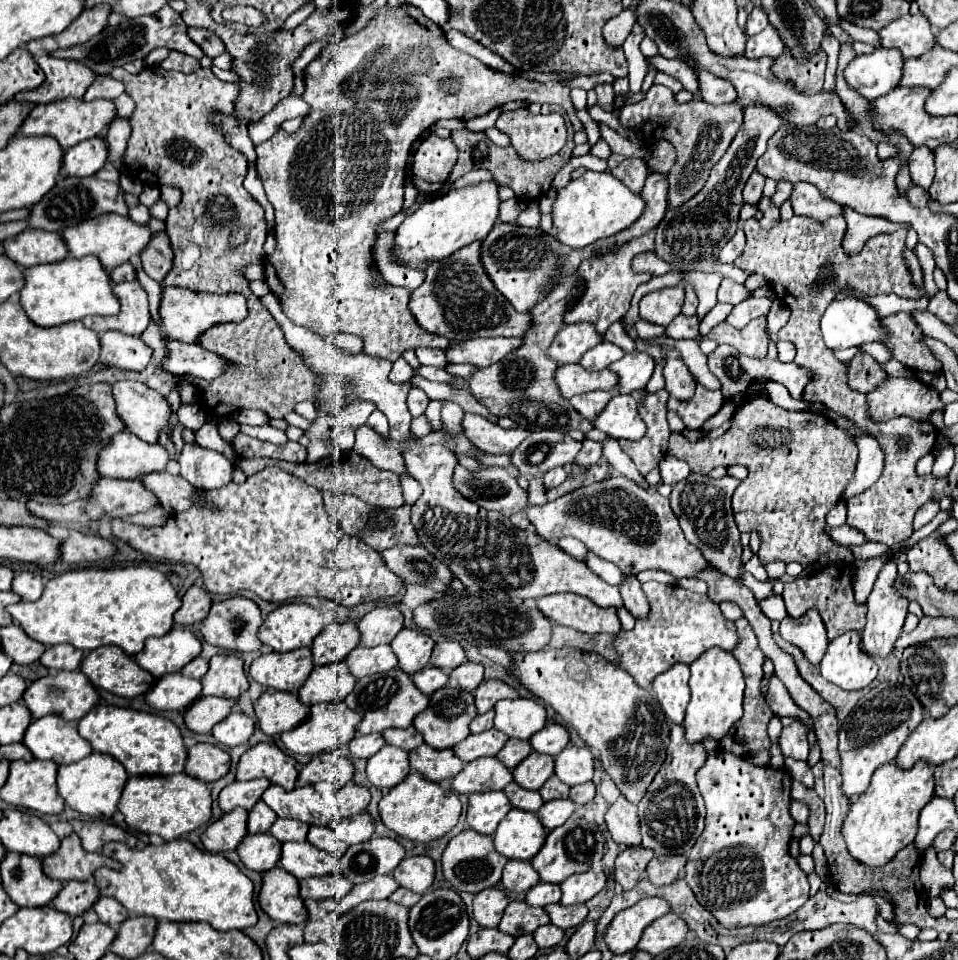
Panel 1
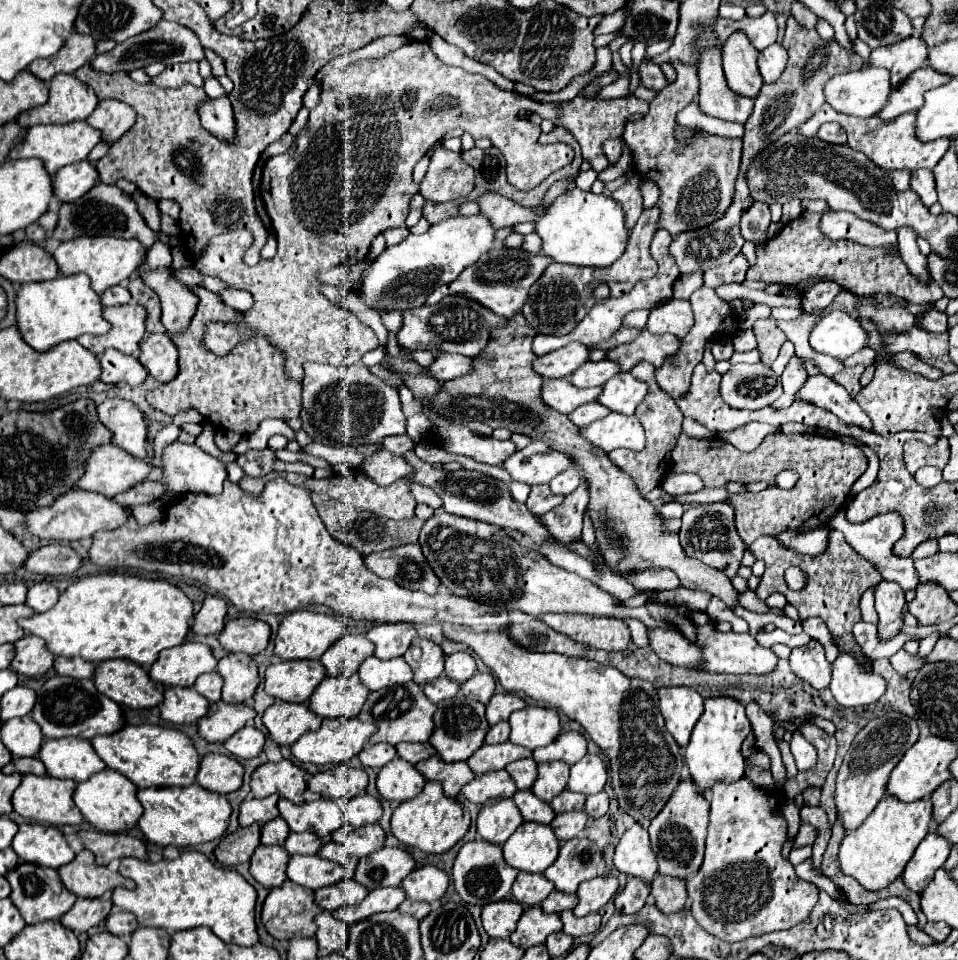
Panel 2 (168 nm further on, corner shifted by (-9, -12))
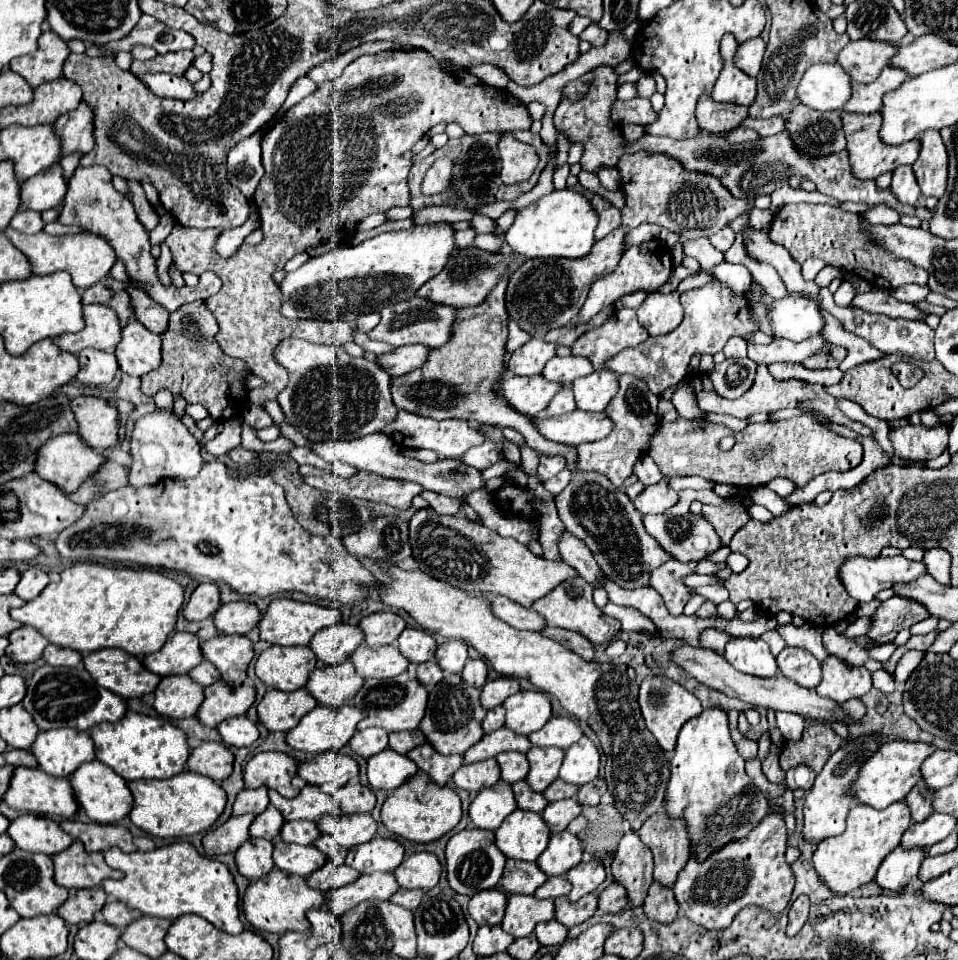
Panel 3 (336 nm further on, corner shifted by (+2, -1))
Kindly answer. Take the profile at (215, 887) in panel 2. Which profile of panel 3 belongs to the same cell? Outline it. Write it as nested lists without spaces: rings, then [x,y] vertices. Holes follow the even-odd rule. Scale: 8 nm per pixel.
[[[180,841],[146,853],[124,853],[120,849],[108,849],[104,857],[112,869],[124,873],[124,879],[120,881],[106,879],[102,883],[104,891],[128,907],[138,909],[142,915],[174,921],[180,915],[194,913],[210,921],[216,929],[232,935],[238,935],[244,929],[238,909],[238,887],[230,869],[220,861],[202,857],[192,843]]]

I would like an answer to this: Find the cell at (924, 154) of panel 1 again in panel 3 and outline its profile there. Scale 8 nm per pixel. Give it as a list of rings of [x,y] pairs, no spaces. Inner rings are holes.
[[[900,165],[900,169],[894,171],[890,187],[892,187],[892,193],[896,193],[898,201],[904,201],[908,205],[916,205],[922,195],[918,181],[914,177],[912,165]]]

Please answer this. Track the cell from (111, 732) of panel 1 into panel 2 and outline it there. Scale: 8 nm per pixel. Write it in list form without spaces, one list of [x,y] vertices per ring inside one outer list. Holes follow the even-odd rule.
[[[141,724],[125,726],[109,736],[95,736],[91,740],[95,752],[105,760],[107,768],[127,776],[137,788],[163,788],[163,786],[189,786],[195,782],[199,770],[199,756],[191,738],[179,730]]]

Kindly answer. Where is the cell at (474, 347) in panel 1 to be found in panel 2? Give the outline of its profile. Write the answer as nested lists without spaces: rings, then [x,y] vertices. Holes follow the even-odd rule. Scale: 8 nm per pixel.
[[[439,354],[425,370],[437,382],[447,382],[451,378],[471,372],[471,362],[473,362],[471,358],[461,354]]]

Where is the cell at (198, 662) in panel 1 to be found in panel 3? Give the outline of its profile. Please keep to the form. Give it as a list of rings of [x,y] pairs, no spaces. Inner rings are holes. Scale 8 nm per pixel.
[[[202,661],[202,663],[200,663],[198,667],[194,667],[188,675],[190,675],[192,681],[196,681],[196,683],[202,685],[202,687],[208,687],[208,685],[212,685],[214,681],[220,679],[218,669],[216,669],[210,661]]]

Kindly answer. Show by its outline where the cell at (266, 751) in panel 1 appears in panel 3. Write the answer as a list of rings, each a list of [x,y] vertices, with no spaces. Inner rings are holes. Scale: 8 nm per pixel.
[[[264,751],[254,755],[244,767],[244,783],[248,789],[268,787],[284,797],[296,797],[298,789],[292,787],[298,763],[294,757],[278,751]]]

